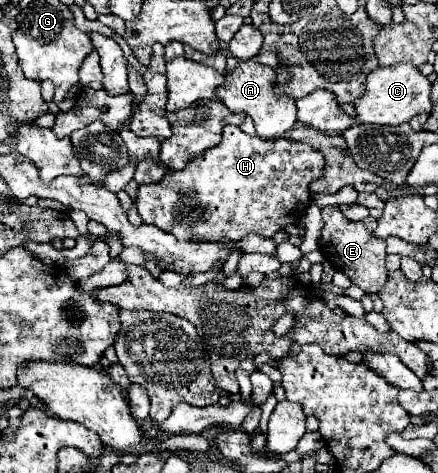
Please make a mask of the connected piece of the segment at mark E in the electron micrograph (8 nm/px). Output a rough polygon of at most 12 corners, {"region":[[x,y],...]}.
{"region":[[322,209],[320,251],[354,285],[388,283],[376,219]]}

